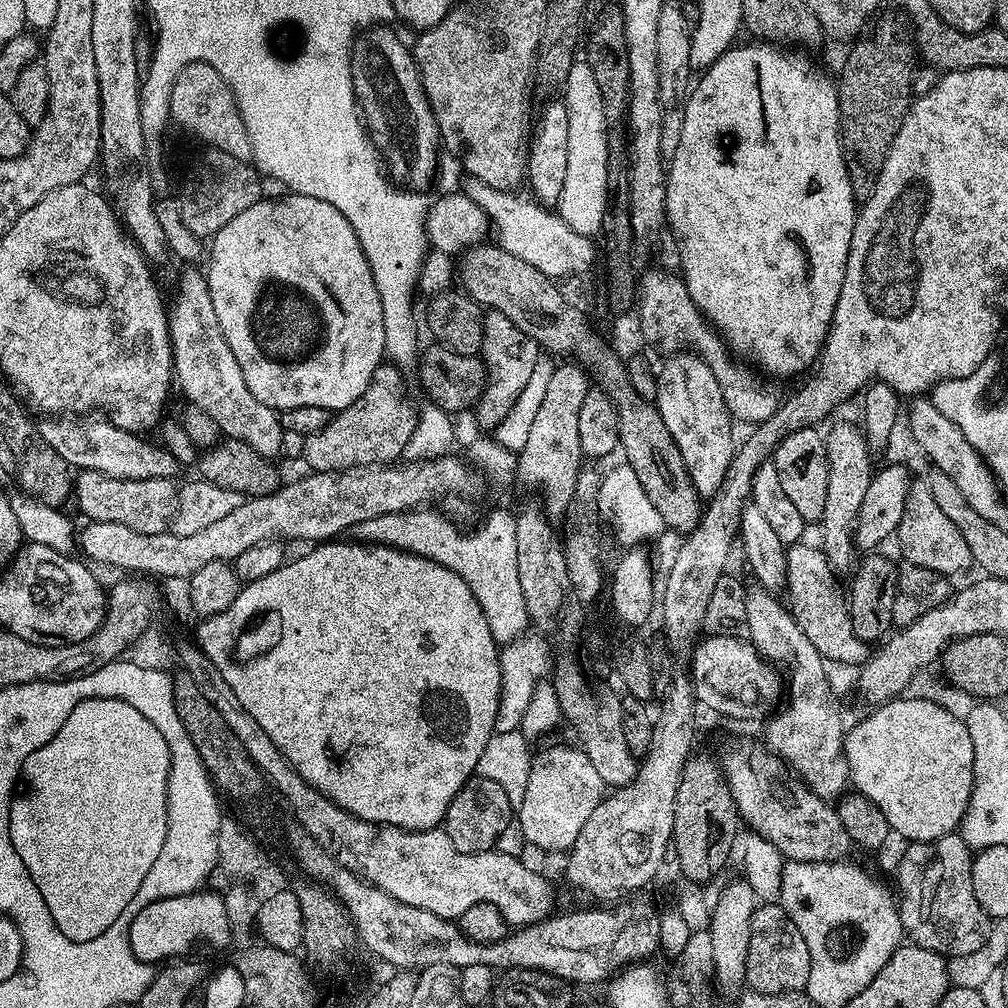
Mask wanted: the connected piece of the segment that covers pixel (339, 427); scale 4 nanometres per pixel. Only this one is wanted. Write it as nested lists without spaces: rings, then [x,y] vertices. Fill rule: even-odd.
[[[382,362],[374,370],[372,384],[350,406],[341,408],[329,419],[318,434],[303,437],[304,460],[314,472],[345,472],[351,468],[387,466],[404,456],[406,446],[414,434],[417,405],[404,396],[408,388],[404,385],[405,373],[390,362]]]

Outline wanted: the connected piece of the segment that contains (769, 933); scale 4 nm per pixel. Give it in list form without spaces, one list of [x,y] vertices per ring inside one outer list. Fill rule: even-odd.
[[[779,903],[760,904],[750,922],[750,954],[746,954],[747,987],[762,994],[803,993],[808,986],[811,965],[810,950],[806,950],[806,938],[802,938],[798,926],[794,926],[786,910],[781,908]]]

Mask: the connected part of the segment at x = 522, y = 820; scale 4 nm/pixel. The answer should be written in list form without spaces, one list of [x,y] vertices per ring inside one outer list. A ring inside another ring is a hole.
[[[554,746],[533,757],[524,799],[516,810],[516,822],[523,832],[525,841],[531,847],[534,845],[542,850],[562,850],[564,852],[572,847],[582,826],[605,795],[606,786],[582,748]]]

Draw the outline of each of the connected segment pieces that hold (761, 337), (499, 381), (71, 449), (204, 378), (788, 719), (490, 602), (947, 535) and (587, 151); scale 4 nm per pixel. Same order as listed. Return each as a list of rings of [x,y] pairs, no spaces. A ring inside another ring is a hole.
[[[740,42],[719,53],[715,57],[717,60],[709,66],[708,73],[695,81],[683,105],[684,121],[680,124],[680,137],[676,140],[672,156],[670,152],[670,163],[666,168],[664,215],[670,232],[672,228],[673,238],[680,240],[679,271],[686,290],[707,316],[708,323],[724,337],[729,349],[757,369],[765,368],[760,370],[769,377],[796,376],[817,363],[823,342],[828,337],[838,294],[842,290],[842,278],[846,274],[846,258],[850,254],[850,238],[856,225],[858,201],[852,194],[844,147],[840,145],[840,99],[833,77],[831,80],[814,61],[804,56],[791,56],[787,47],[772,42],[751,43]]]
[[[491,310],[484,312],[484,333],[479,357],[484,361],[484,368],[488,372],[488,384],[484,387],[479,402],[474,406],[476,420],[482,427],[495,430],[510,414],[514,402],[518,402],[518,394],[526,390],[526,382],[537,375],[542,357],[542,349],[530,334],[518,330],[506,314],[498,314]]]
[[[52,414],[44,421],[39,421],[40,437],[68,463],[69,469],[98,470],[110,478],[126,478],[127,480],[149,480],[175,477],[180,464],[172,452],[148,444],[141,435],[116,427],[111,419],[100,414]]]
[[[188,266],[176,280],[176,293],[170,298],[168,308],[168,337],[172,340],[172,367],[174,380],[184,391],[189,405],[201,408],[214,422],[218,422],[225,437],[246,442],[258,454],[276,458],[284,444],[286,433],[280,426],[277,409],[258,402],[238,370],[238,358],[230,350],[230,342],[218,326],[218,314],[214,314],[214,302],[210,302],[208,277],[196,266]]]
[[[749,587],[747,593],[747,639],[769,664],[779,666],[786,673],[784,709],[765,726],[763,743],[791,771],[793,768],[797,772],[795,775],[805,788],[826,802],[835,801],[845,795],[850,777],[844,753],[846,724],[840,721],[840,712],[828,689],[828,672],[824,669],[826,661],[814,642],[806,638],[787,607],[780,608],[779,602],[764,588]]]
[[[412,508],[409,512],[395,512],[394,514],[378,514],[378,518],[366,518],[366,522],[358,522],[350,529],[351,535],[362,544],[381,544],[387,548],[397,548],[418,557],[438,562],[446,569],[458,574],[471,593],[478,600],[482,612],[486,615],[486,622],[490,625],[497,645],[503,646],[519,641],[529,629],[530,621],[522,597],[522,586],[518,577],[518,538],[515,513],[506,510],[492,511],[474,530],[464,532],[444,515],[438,514],[432,508]]]
[[[913,479],[910,490],[906,494],[906,510],[902,510],[902,522],[895,530],[894,540],[900,543],[900,552],[907,563],[916,567],[924,567],[938,576],[955,578],[959,572],[973,567],[970,546],[962,538],[962,534],[950,518],[946,518],[938,502],[934,502],[932,485],[927,479]]]
[[[572,63],[562,89],[562,99],[566,114],[570,114],[570,151],[566,157],[566,182],[562,182],[558,215],[570,230],[595,237],[601,231],[604,200],[608,197],[608,127],[604,121],[602,90],[598,90],[594,70],[588,63]]]

